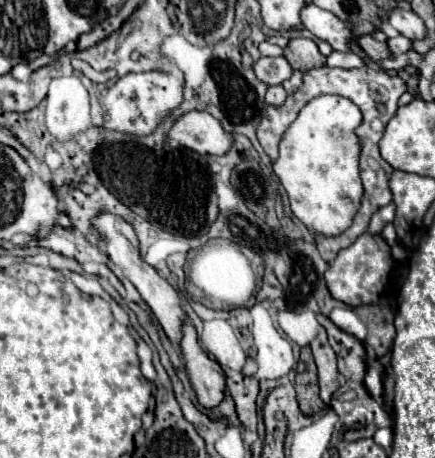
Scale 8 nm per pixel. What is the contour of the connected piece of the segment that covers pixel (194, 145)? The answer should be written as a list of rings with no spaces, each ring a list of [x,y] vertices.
[[[198,110],[180,116],[168,132],[168,138],[198,154],[224,156],[232,146],[222,124],[212,114]]]

